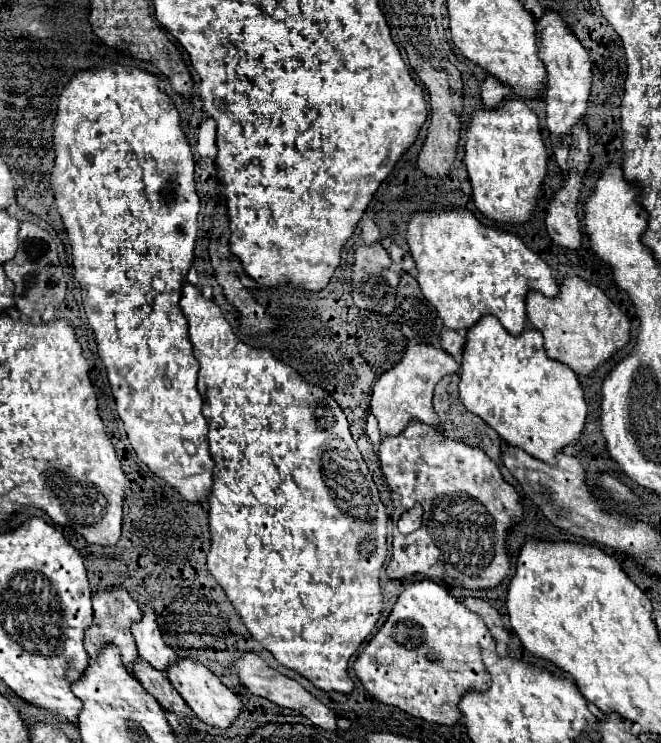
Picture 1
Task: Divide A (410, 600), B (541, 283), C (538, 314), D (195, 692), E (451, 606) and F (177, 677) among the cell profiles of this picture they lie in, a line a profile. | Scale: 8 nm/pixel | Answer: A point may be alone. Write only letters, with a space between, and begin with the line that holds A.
A E
B
C
D F

